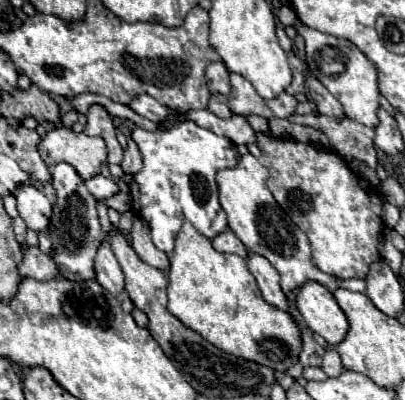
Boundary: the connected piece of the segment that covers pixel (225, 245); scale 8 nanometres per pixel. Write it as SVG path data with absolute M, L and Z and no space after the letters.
M225 230L221 234L217 234L213 240L211 240L213 248L217 252L225 252L225 254L237 254L241 258L247 258L247 248L243 246L243 242L231 232L231 230Z

